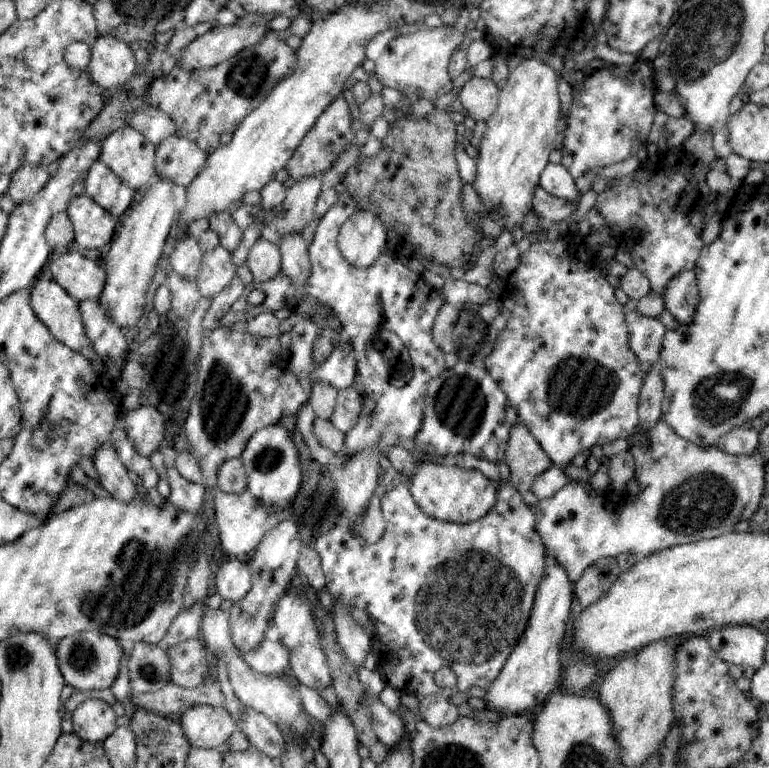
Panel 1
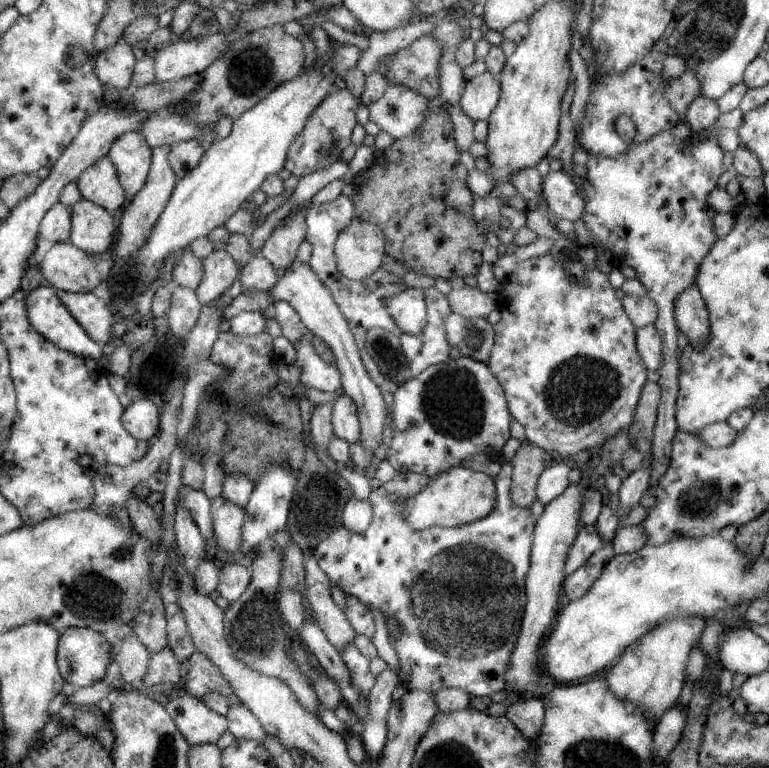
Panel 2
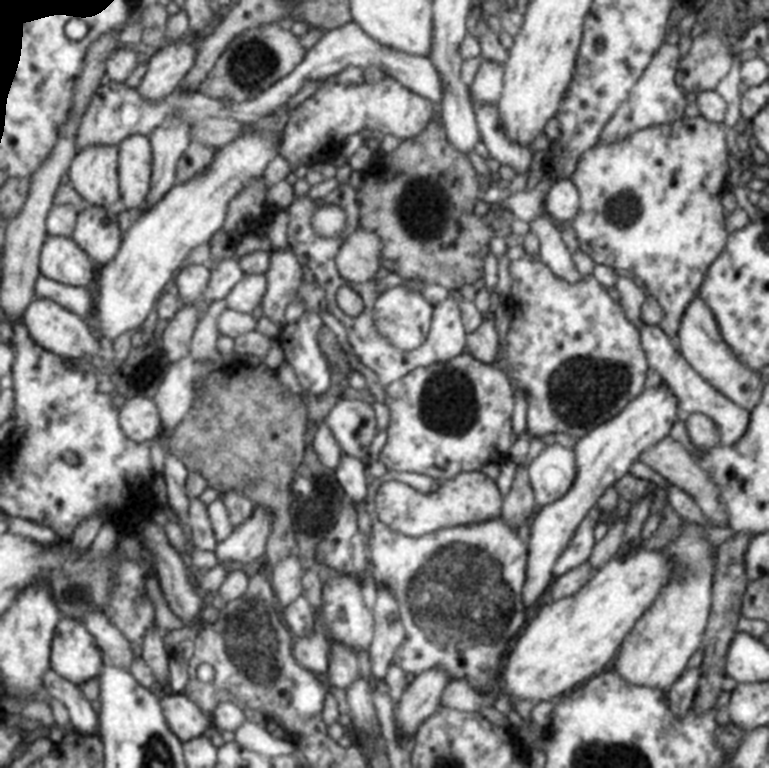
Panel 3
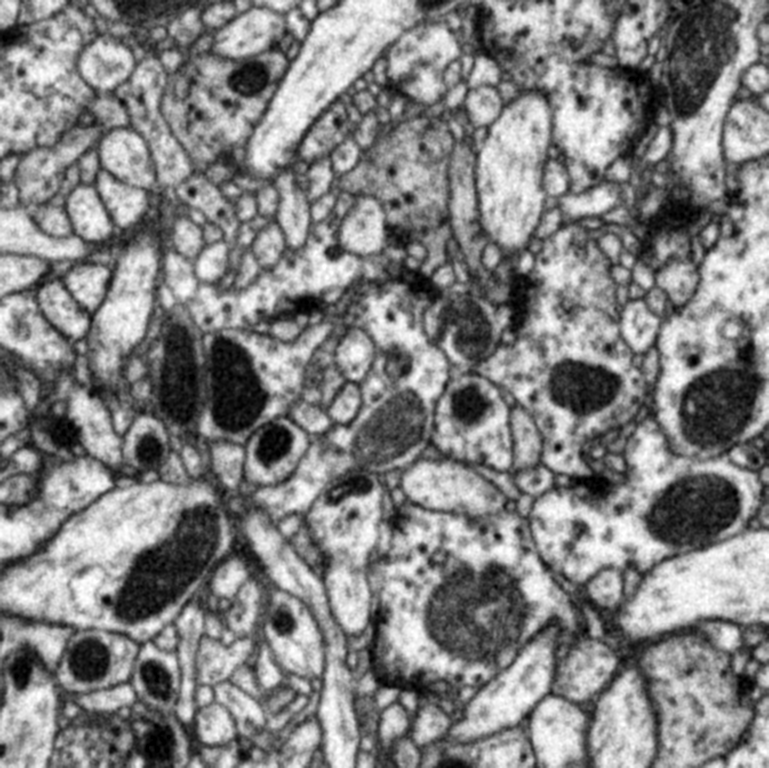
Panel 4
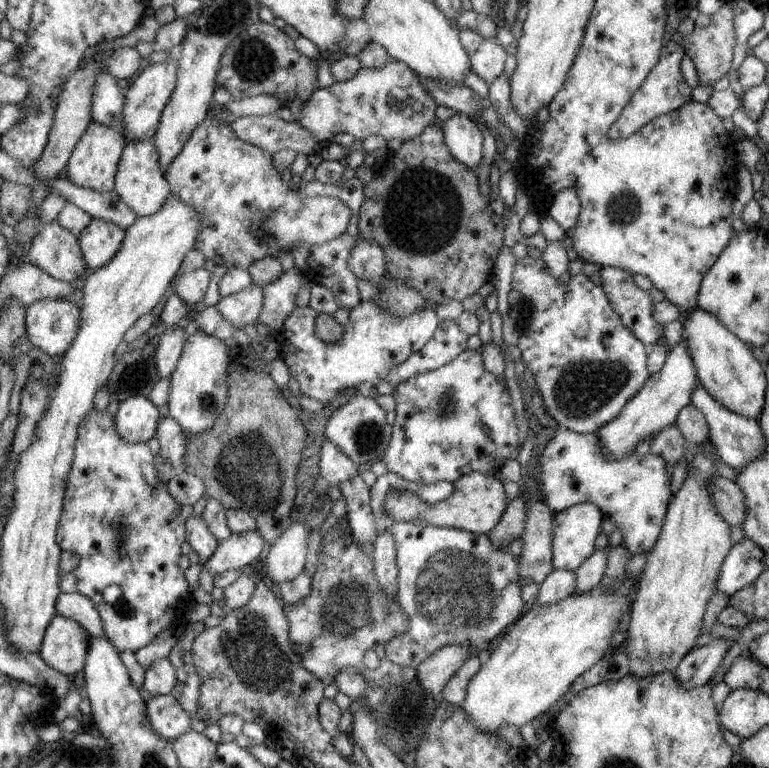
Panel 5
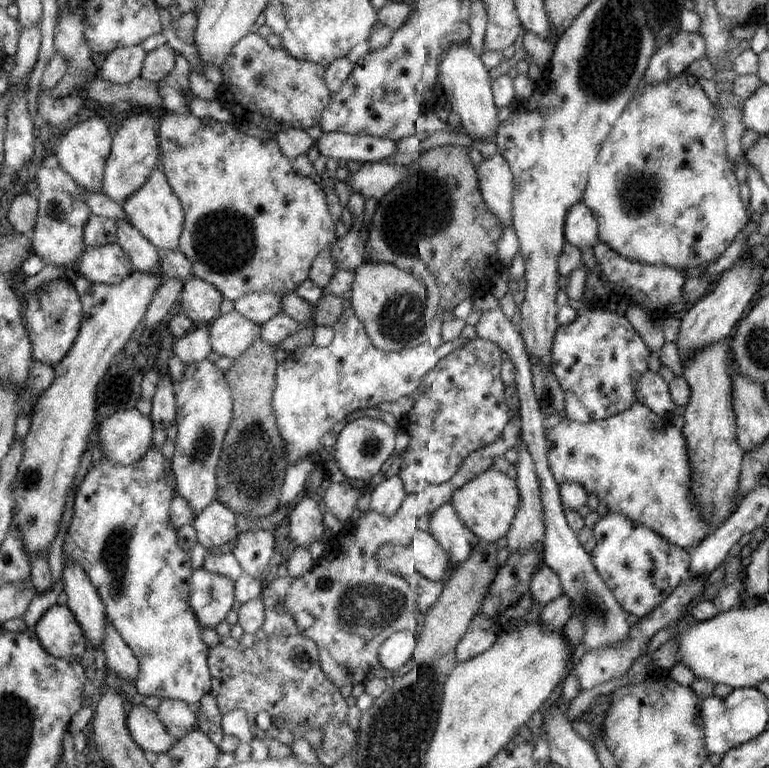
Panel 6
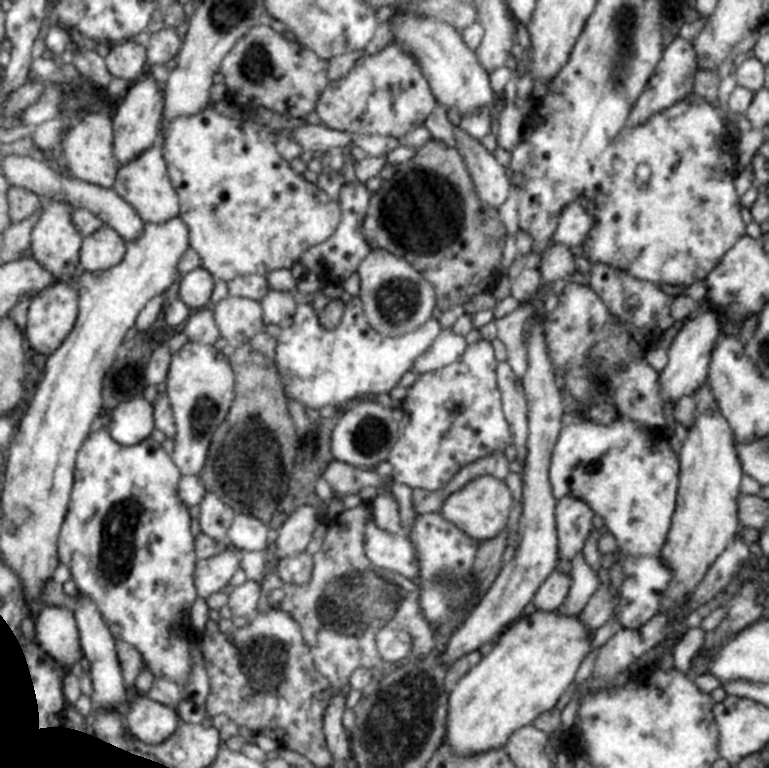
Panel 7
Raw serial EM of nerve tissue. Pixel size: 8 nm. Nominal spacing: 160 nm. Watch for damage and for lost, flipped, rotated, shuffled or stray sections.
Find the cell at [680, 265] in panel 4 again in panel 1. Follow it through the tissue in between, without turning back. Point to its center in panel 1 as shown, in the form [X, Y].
[681, 293]

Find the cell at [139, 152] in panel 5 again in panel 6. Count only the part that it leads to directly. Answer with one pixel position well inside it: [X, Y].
[156, 210]

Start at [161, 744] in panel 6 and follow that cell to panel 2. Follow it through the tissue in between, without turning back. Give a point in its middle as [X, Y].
[200, 725]

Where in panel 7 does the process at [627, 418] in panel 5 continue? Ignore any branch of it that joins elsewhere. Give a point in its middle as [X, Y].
[689, 356]

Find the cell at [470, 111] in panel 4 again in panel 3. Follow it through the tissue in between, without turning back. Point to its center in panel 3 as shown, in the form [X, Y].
[486, 88]

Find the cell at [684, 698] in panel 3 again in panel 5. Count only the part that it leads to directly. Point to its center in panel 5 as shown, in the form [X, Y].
[697, 667]

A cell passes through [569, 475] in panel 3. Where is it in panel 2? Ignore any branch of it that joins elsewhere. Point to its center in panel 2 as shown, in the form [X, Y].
[552, 482]

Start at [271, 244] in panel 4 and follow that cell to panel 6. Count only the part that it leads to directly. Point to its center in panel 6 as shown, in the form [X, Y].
[232, 334]

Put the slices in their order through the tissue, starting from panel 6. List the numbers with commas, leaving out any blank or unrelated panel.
6, 7, 5, 3, 2, 1, 4

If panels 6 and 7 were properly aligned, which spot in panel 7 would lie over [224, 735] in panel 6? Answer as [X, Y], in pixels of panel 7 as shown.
[224, 726]

